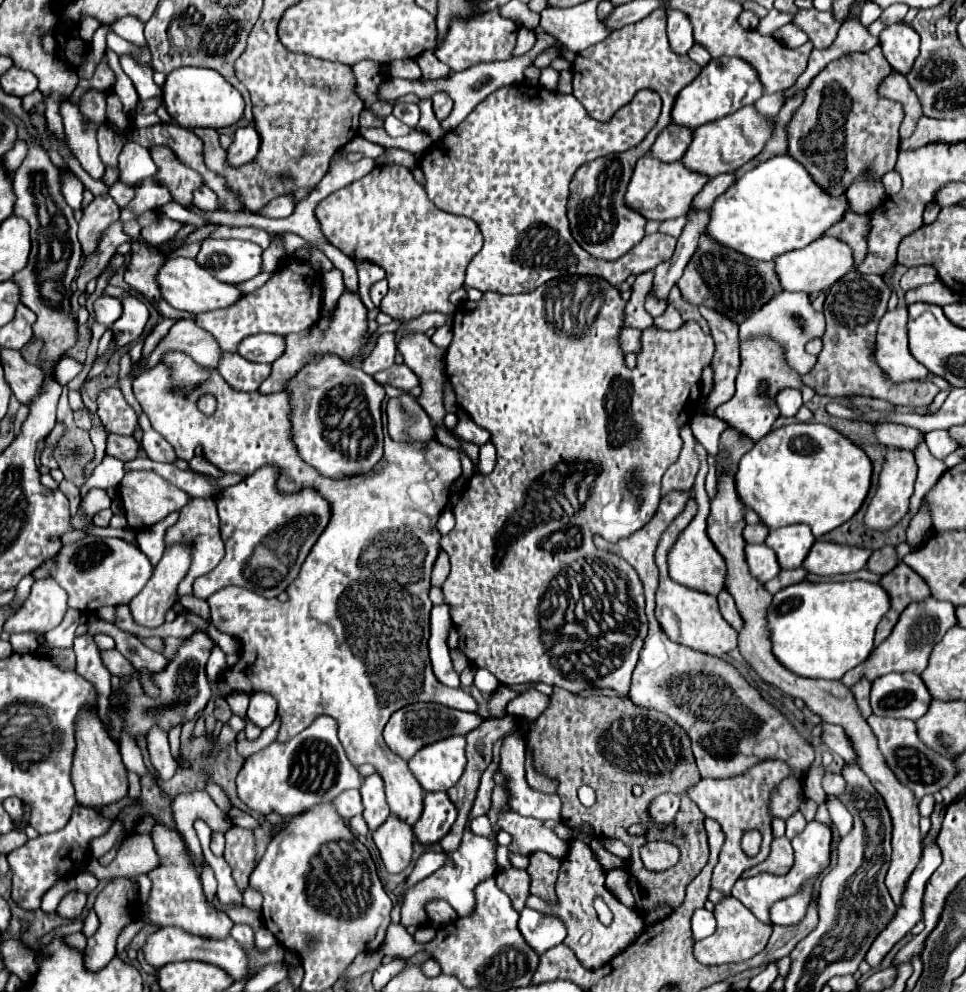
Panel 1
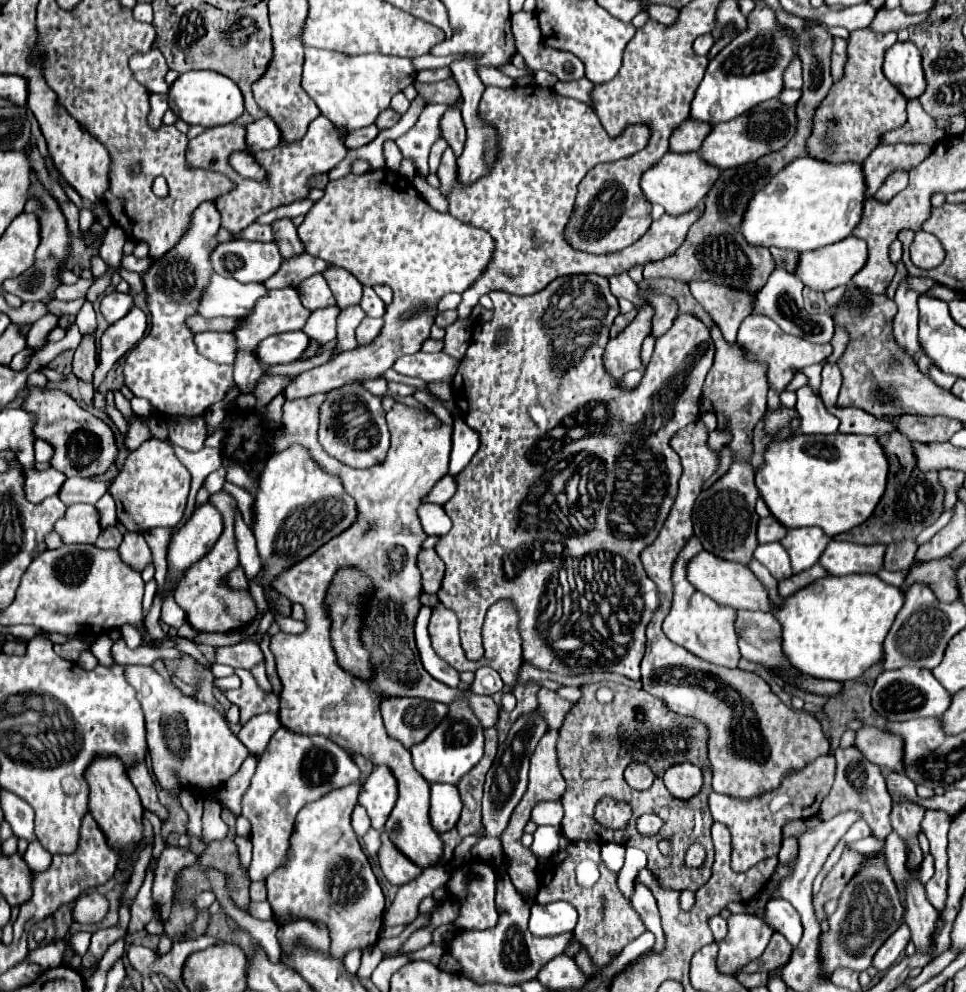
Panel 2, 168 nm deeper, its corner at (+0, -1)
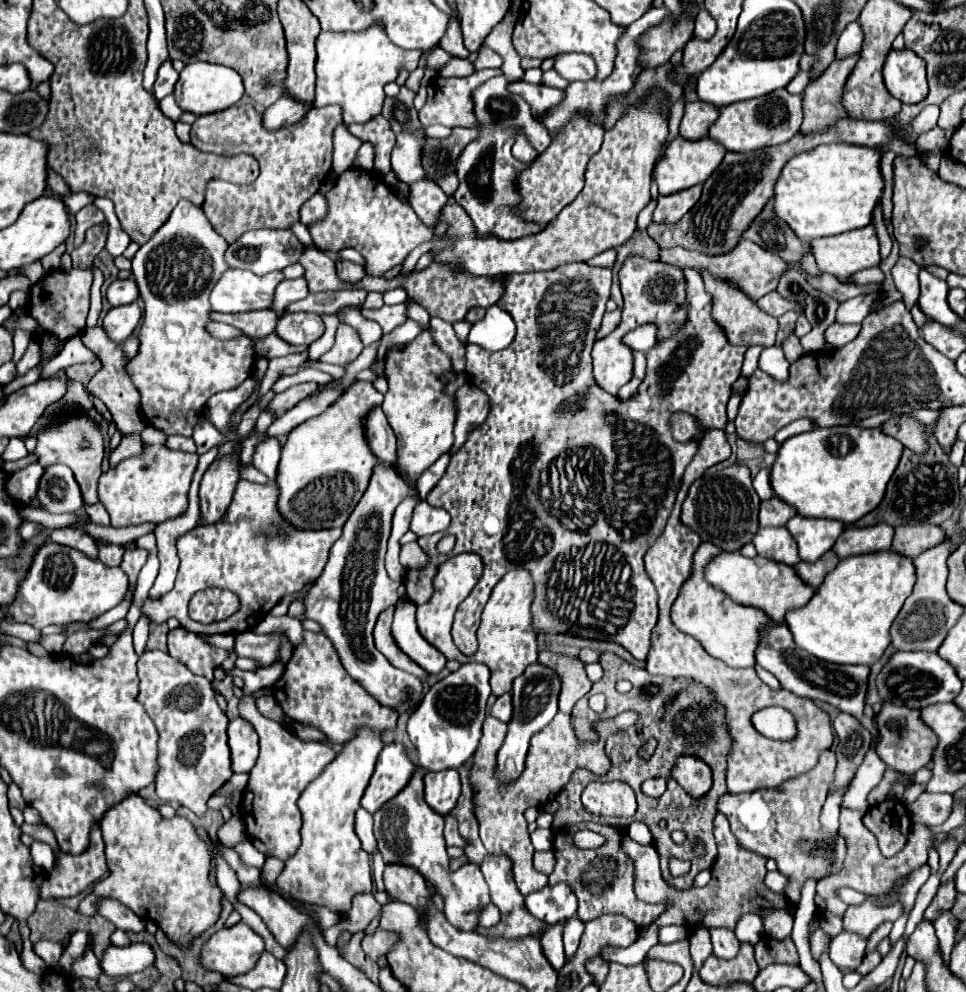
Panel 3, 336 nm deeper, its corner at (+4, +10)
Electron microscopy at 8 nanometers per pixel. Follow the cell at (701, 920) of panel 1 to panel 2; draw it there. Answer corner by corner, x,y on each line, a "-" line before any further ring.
714,917
712,923
710,923
710,927
712,927
712,933
714,933
716,941
722,941
726,937
726,933
728,933
728,923
722,917

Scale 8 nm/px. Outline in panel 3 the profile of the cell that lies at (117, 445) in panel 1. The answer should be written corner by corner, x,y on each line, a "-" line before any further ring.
78,404
64,406
60,412
56,412
50,418
48,426
40,428
38,446
36,446
34,454
38,456
38,462
42,466
48,466
48,464
68,466
74,472
74,478
82,488
84,502
88,502
88,504
98,502
96,486
98,486
98,478
102,474
100,464
102,464
102,458
104,458
104,438
102,438
98,422
92,420

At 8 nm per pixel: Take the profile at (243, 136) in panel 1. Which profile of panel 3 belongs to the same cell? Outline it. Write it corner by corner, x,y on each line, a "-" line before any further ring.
282,96
276,104
272,104
262,112
262,124
270,130
284,128
288,124
298,122
310,108
312,104
300,104
294,98
288,100
288,96

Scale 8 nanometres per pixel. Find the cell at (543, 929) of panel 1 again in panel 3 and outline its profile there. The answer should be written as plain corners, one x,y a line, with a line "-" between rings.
560,882
556,886
546,886
538,892
528,894
526,908
534,918
544,920
548,924
556,924
576,916
578,900
572,888
566,882

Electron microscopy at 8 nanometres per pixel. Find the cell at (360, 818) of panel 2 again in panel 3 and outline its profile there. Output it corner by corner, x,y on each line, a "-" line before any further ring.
364,808
356,812
356,834
362,842
362,848
372,854
376,850
376,840
372,834
372,814
368,814

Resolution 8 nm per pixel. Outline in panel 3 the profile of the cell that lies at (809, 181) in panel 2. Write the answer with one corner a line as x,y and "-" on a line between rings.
826,144
790,158
774,184
774,214
788,222
800,240
836,236
864,228
872,220
872,210
882,198
880,152
866,146

